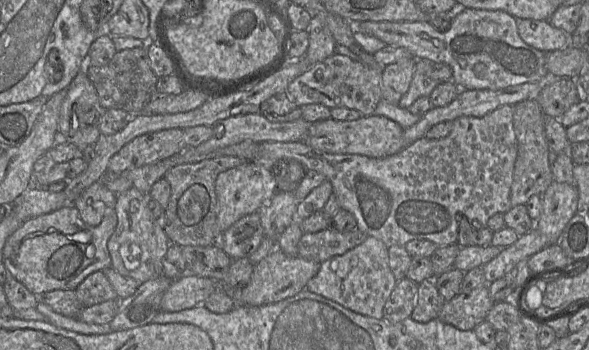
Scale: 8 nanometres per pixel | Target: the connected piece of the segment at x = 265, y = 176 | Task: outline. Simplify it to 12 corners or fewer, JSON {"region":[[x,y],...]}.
{"region":[[249,161],[221,172],[215,191],[223,234],[277,192]]}

